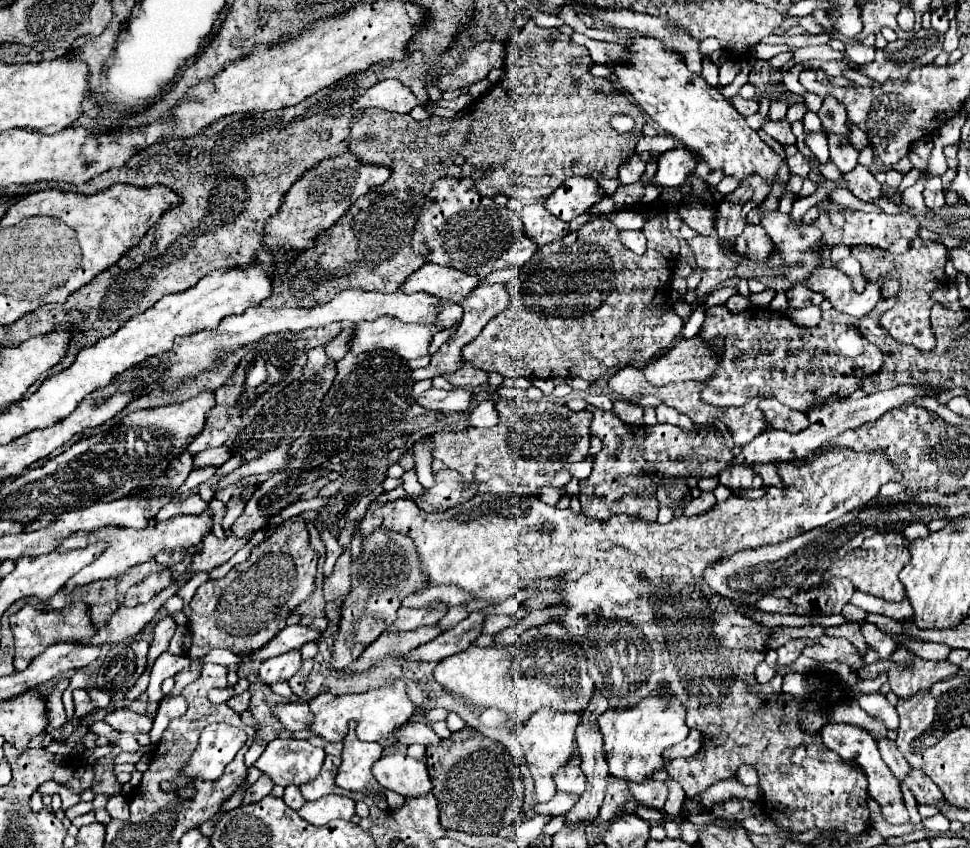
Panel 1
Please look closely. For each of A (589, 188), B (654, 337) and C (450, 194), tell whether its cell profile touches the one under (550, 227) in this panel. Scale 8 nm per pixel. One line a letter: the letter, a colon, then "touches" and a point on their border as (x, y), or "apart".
A: touches (559, 218)
B: touches (553, 241)
C: touches (529, 237)

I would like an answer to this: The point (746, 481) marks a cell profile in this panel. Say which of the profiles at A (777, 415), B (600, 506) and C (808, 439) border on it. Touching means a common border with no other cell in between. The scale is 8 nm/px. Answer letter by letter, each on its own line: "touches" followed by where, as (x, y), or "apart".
A: apart
B: touches (723, 470)
C: touches (741, 464)

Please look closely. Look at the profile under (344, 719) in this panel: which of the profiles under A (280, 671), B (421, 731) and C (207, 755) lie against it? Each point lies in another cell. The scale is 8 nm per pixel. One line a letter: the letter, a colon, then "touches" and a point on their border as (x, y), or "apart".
A: apart
B: touches (403, 725)
C: apart

